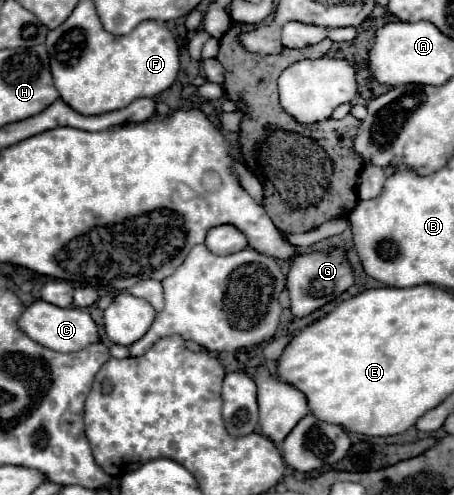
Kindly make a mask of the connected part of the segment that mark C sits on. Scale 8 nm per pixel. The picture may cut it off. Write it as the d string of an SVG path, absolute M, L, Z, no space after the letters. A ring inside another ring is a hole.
M35 301L31 303L25 313L19 319L19 327L37 343L41 343L47 349L59 351L59 353L71 353L71 351L81 351L87 345L99 343L101 335L99 335L99 327L97 323L91 319L91 315L83 309L77 307L55 307L51 303L45 301Z

